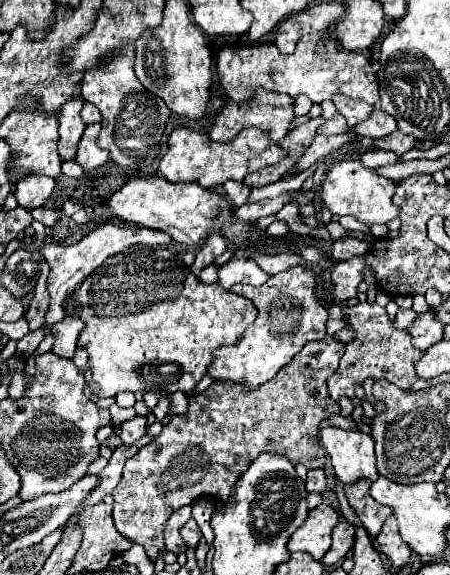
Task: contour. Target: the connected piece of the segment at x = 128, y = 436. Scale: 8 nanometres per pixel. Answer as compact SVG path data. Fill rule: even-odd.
M135 416L133 420L127 420L121 424L121 440L125 446L133 444L135 440L139 440L147 430L147 420L145 416Z

